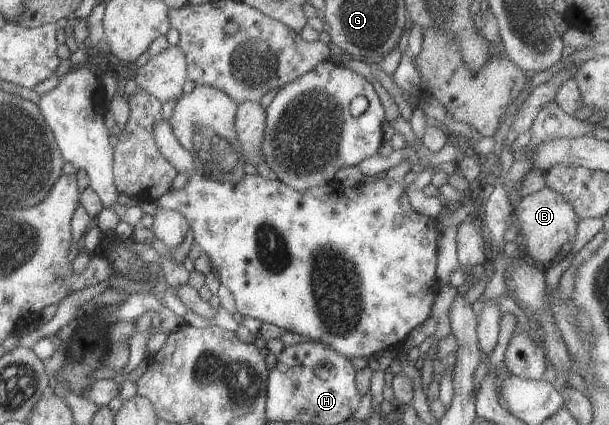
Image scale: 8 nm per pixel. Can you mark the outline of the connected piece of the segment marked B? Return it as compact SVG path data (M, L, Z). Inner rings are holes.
M547 185L519 198L515 204L515 215L518 218L518 232L524 238L525 258L543 270L555 262L561 246L573 240L580 221L565 197Z

